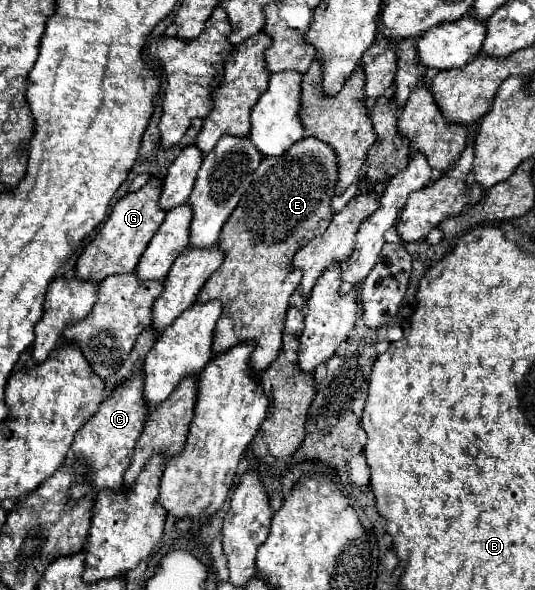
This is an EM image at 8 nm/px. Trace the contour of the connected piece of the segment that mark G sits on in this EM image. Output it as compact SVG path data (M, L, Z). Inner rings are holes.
M151 179L147 181L139 191L125 195L115 203L111 209L107 221L99 229L99 233L93 237L93 241L85 247L81 257L77 259L77 279L85 281L103 281L107 275L121 275L121 273L133 273L145 247L149 245L151 237L161 227L165 213L159 209L159 191L161 181Z

